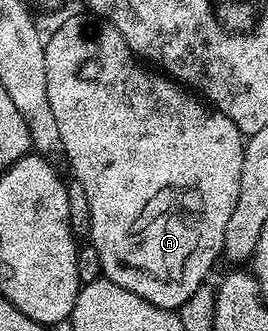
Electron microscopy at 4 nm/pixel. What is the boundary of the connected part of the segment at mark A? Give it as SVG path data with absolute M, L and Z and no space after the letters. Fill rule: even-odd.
M86 16L71 17L68 21L61 22L52 31L51 37L49 33L45 41L45 87L49 91L49 107L53 107L53 119L57 119L57 131L61 131L61 153L62 156L67 156L67 161L75 172L72 173L74 180L79 181L81 187L85 187L85 195L89 195L89 241L95 245L100 255L102 276L117 283L117 287L125 287L125 291L133 291L133 295L141 295L141 299L157 307L175 311L185 303L185 299L189 299L189 295L193 295L193 291L204 285L215 260L223 257L225 227L233 215L233 206L237 204L237 191L241 188L241 159L245 137L225 114L204 103L194 92L188 91L182 84L176 83L162 72L152 71L146 64L137 63L135 54L131 52L125 39L121 39L121 31L117 31L117 27L113 27L102 17Z

